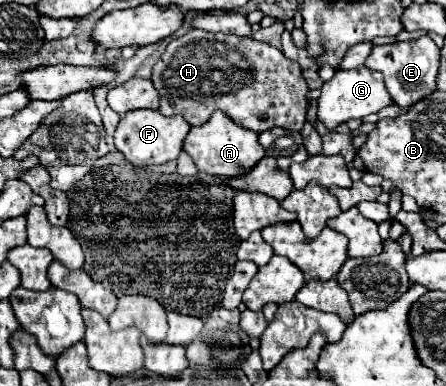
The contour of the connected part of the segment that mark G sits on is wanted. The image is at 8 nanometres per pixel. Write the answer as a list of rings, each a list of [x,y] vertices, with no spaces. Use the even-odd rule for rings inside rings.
[[[357,66],[351,70],[341,68],[321,88],[321,98],[317,100],[317,118],[329,130],[333,130],[335,126],[339,126],[351,118],[363,118],[363,116],[379,112],[381,108],[387,108],[391,104],[393,104],[391,94],[387,92],[387,88],[383,84],[383,76],[379,72],[373,72],[367,66]]]

